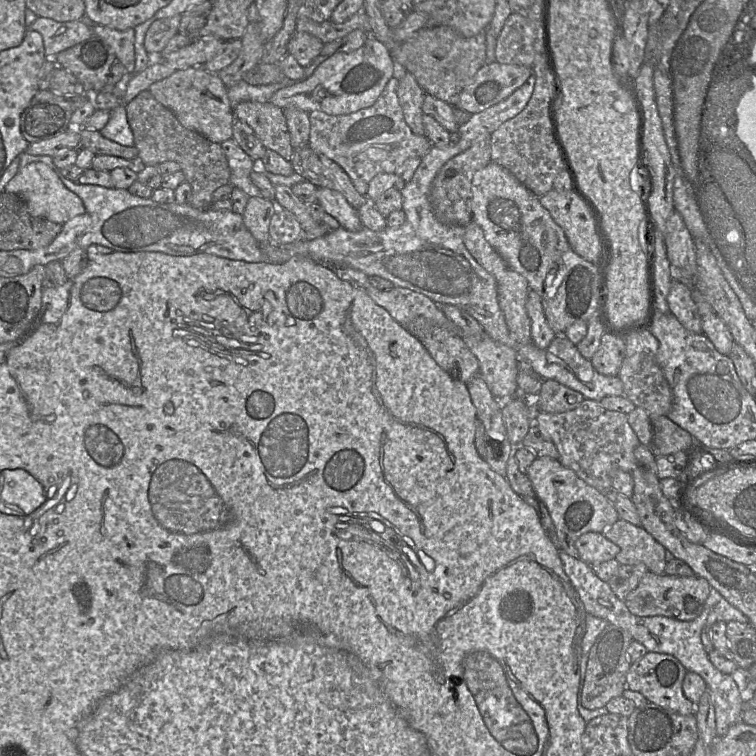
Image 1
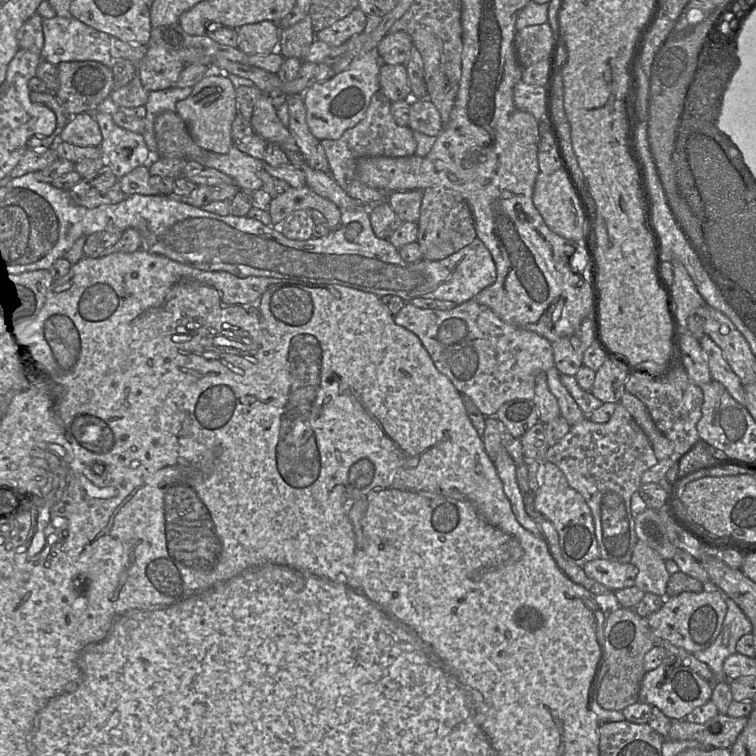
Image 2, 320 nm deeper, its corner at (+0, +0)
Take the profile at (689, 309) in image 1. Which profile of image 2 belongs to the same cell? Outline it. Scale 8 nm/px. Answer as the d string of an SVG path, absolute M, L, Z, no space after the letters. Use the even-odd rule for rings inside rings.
M707 335L699 343L706 356L712 380L721 383L738 403L745 406L744 386L728 364L722 350Z

